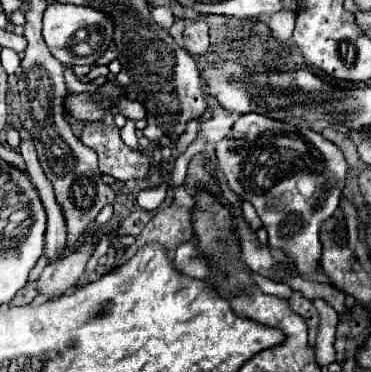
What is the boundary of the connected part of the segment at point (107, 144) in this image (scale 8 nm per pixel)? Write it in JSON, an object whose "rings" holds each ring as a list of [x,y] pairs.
{"rings":[[[95,123],[87,125],[79,137],[99,157],[99,171],[119,181],[143,179],[149,173],[149,157],[137,149],[127,147],[115,125]]]}

